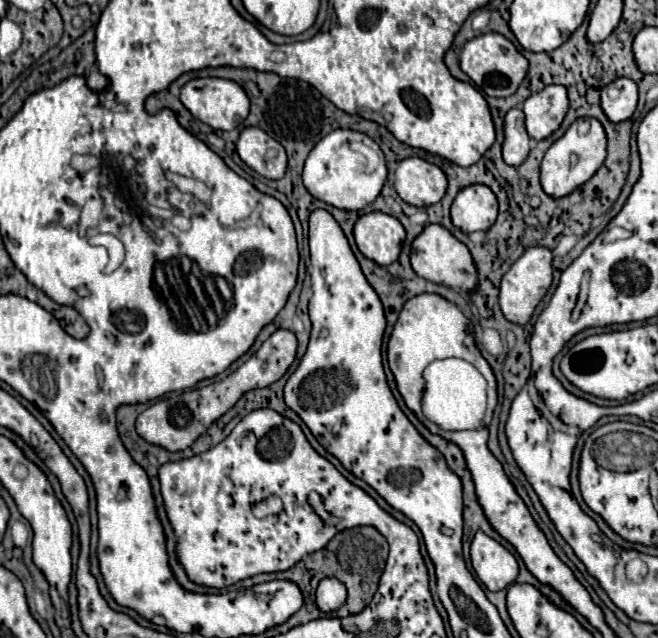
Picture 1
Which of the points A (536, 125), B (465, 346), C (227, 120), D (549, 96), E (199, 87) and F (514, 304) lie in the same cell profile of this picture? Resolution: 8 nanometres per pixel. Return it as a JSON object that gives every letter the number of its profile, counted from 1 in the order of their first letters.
{"A":1,"B":2,"C":3,"D":1,"E":3,"F":4}

